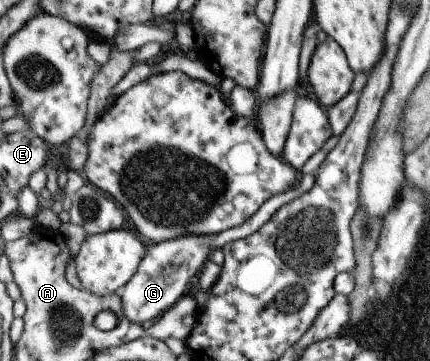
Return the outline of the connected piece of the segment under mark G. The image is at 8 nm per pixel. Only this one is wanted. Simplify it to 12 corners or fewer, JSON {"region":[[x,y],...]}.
{"region":[[213,236],[151,243],[120,291],[125,318],[155,322],[184,299]]}

